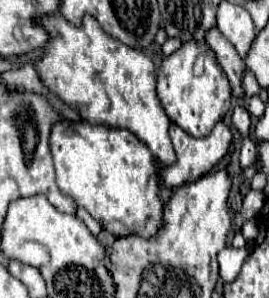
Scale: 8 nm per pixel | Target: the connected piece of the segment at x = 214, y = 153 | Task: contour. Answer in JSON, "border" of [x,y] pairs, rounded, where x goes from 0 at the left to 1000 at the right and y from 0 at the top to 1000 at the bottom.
{"border":[[[829,406],[799,419],[799,433],[762,453],[762,460],[710,460],[695,453],[673,426],[658,419],[636,419],[628,433],[628,453],[636,453],[636,480],[651,493],[651,513],[658,513],[658,547],[643,560],[613,560],[599,567],[599,601],[606,614],[621,614],[628,628],[665,628],[680,614],[710,614],[710,607],[732,607],[747,601],[747,587],[777,587],[807,547],[822,534],[836,534],[836,520],[851,513],[851,493],[859,493],[859,473],[866,473],[866,446],[859,446],[859,426],[836,419]]]}

